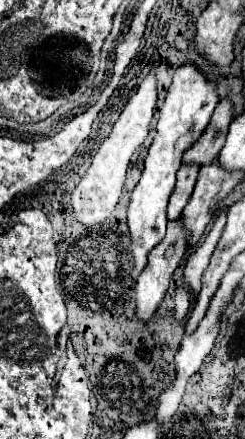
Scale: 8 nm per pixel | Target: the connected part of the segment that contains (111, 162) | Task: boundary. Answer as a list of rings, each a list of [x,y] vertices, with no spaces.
[[[149,74],[141,82],[137,92],[131,96],[127,106],[123,108],[121,116],[113,124],[111,134],[99,146],[99,150],[93,156],[93,164],[89,166],[87,174],[75,186],[75,190],[71,192],[71,202],[69,202],[71,210],[73,210],[75,218],[83,226],[93,228],[93,226],[103,224],[111,216],[111,212],[115,210],[115,206],[117,206],[117,202],[121,198],[121,190],[123,190],[123,182],[125,182],[125,172],[127,172],[131,154],[145,142],[145,138],[149,134],[149,124],[151,124],[151,118],[155,114],[155,102],[157,102],[157,80],[155,80],[155,74]]]

